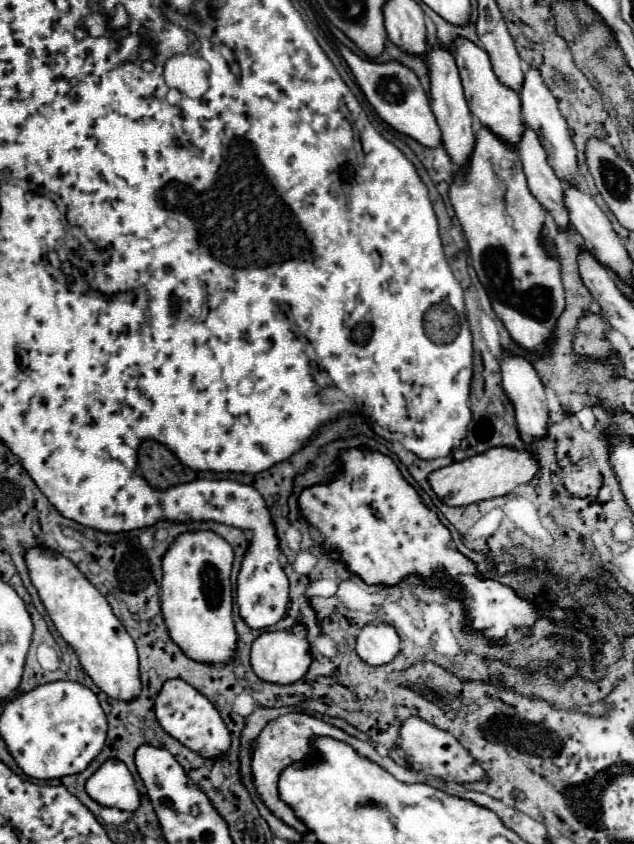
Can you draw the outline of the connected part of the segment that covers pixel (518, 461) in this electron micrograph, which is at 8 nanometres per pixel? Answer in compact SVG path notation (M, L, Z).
M491 448L487 450L487 454L479 454L475 458L453 462L441 470L435 470L429 474L427 480L437 498L441 498L441 502L445 502L447 506L465 506L485 498L505 496L513 492L519 484L527 484L535 476L537 468L539 464L535 462L535 458L531 458L531 452Z

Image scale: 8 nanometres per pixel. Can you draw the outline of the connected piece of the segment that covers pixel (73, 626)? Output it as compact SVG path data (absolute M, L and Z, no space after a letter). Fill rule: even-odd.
M29 548L25 564L31 582L53 620L57 632L75 650L83 670L111 698L131 700L139 694L139 658L135 642L113 614L105 596L87 580L87 576L63 554L49 548Z

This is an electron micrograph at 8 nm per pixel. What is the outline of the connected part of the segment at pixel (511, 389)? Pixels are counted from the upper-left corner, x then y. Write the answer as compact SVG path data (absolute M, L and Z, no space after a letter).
M503 352L503 362L501 362L501 374L503 374L503 390L507 398L513 404L515 410L515 422L519 436L525 444L543 440L547 436L547 420L549 420L549 410L547 410L547 396L545 396L545 386L541 384L537 372L533 366L521 358L521 356L511 356Z

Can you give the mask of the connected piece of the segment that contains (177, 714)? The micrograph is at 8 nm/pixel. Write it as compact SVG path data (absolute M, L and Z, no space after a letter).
M179 678L167 680L163 684L163 688L159 690L155 698L155 714L157 714L157 722L163 726L165 732L169 732L187 748L203 754L205 758L219 758L231 746L229 730L225 728L215 706L203 694L199 694L193 686L189 686L187 682Z

